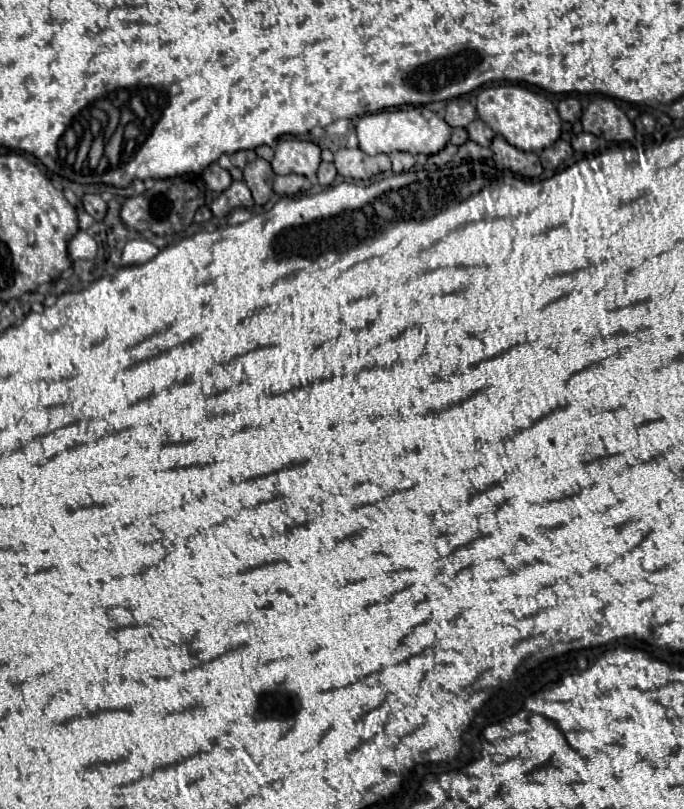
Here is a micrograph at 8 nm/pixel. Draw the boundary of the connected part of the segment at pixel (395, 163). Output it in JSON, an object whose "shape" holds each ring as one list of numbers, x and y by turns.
{"shape":[[392,153,392,171,394,173,402,173,408,171,414,165,414,157,408,153]]}

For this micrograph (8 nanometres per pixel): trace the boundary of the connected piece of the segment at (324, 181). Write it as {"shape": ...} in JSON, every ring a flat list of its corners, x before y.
{"shape":[[322,163,318,169,318,183,320,185,330,185,336,179,336,167,334,163]]}

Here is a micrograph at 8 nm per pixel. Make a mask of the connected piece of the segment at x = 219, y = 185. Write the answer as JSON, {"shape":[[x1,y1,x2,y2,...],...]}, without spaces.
{"shape":[[218,163,208,165,208,167,204,169,202,177,204,177,206,187,208,187,210,191,214,191,214,193,222,193,222,191,224,191,226,187,230,187,230,183,232,183,230,173,228,173,226,169,222,169]]}

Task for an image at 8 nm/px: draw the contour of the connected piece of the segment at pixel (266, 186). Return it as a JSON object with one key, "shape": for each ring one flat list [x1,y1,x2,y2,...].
{"shape":[[256,159,244,167,244,183,250,187,256,205,264,205,272,195,274,171,268,161]]}

